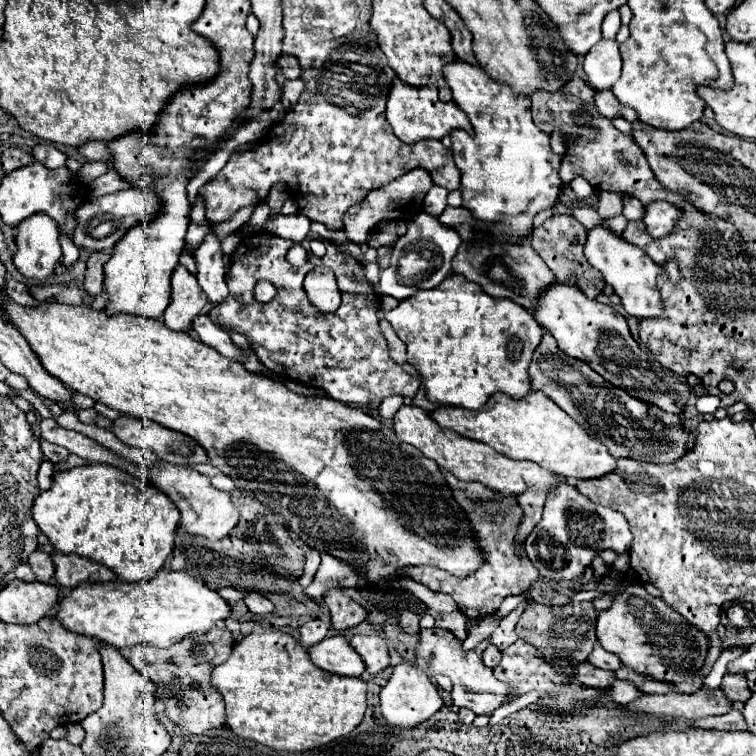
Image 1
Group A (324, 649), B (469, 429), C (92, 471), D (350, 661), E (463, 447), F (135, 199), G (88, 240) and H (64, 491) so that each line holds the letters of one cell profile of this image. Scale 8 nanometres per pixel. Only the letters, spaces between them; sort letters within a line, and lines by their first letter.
A D
B
C H
E
F G

